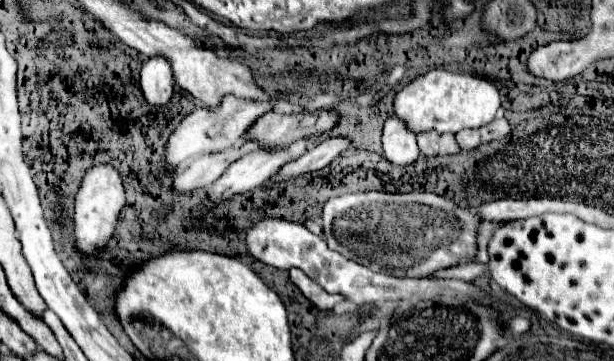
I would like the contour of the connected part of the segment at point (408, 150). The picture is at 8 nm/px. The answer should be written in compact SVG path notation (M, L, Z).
M389 117L385 121L383 151L385 151L385 159L399 167L413 165L421 159L421 151L417 147L415 135L397 117Z

